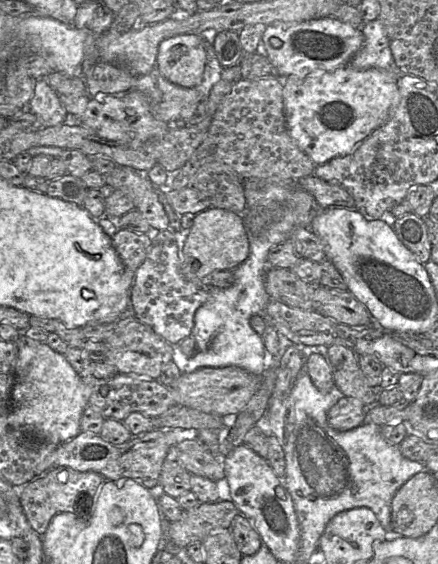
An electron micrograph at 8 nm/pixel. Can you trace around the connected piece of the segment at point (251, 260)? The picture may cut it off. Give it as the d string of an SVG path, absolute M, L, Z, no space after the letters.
M248 233L249 255L233 269L233 283L227 288L209 286L209 298L200 306L194 315L191 336L195 339L195 354L185 357L174 346L174 358L181 375L192 373L199 368L236 366L256 377L261 377L268 368L268 355L263 339L250 326L250 318L254 315L262 317L266 324L271 323L267 315L270 301L264 286L265 274L269 267L268 252L272 243L265 234Z

